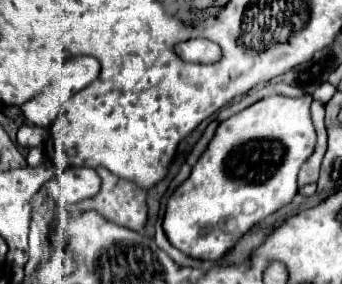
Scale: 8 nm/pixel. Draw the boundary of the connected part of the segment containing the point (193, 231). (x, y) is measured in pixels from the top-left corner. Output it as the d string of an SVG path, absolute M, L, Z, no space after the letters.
M303 94L299 98L287 96L263 98L219 124L217 134L213 136L207 150L193 166L191 176L173 192L173 196L167 202L163 230L177 250L197 260L217 262L255 224L259 224L269 214L277 212L279 208L287 206L293 200L293 196L297 194L297 172L303 166L303 162L313 154L317 142L309 114L311 100L313 98L309 94Z

